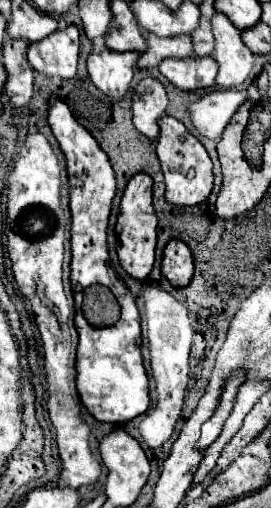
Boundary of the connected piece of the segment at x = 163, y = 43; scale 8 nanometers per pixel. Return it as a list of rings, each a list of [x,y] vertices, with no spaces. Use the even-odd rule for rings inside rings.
[[[142,29],[142,33],[146,39],[146,47],[148,47],[138,59],[138,67],[142,67],[142,69],[158,67],[160,61],[166,57],[190,57],[190,55],[194,55],[192,41],[188,35],[158,37],[146,29]]]

